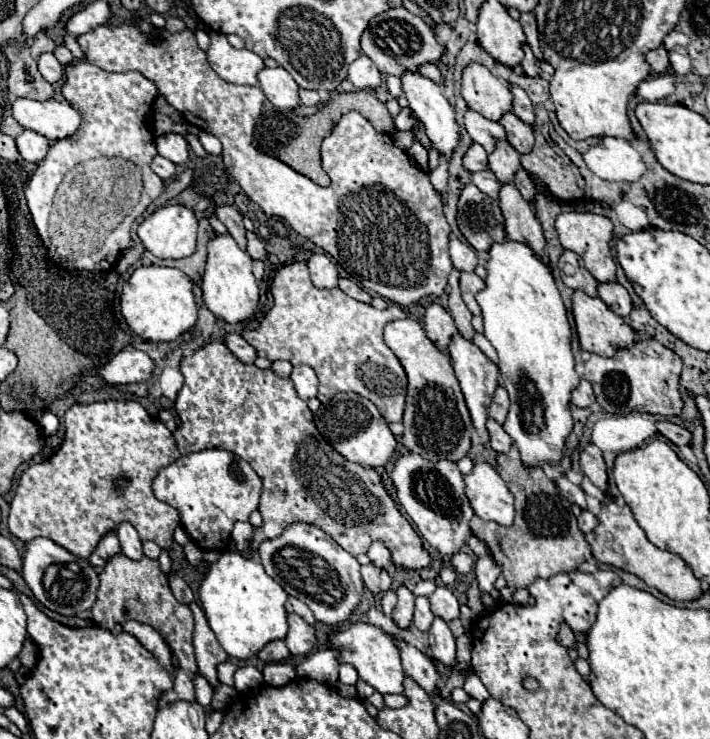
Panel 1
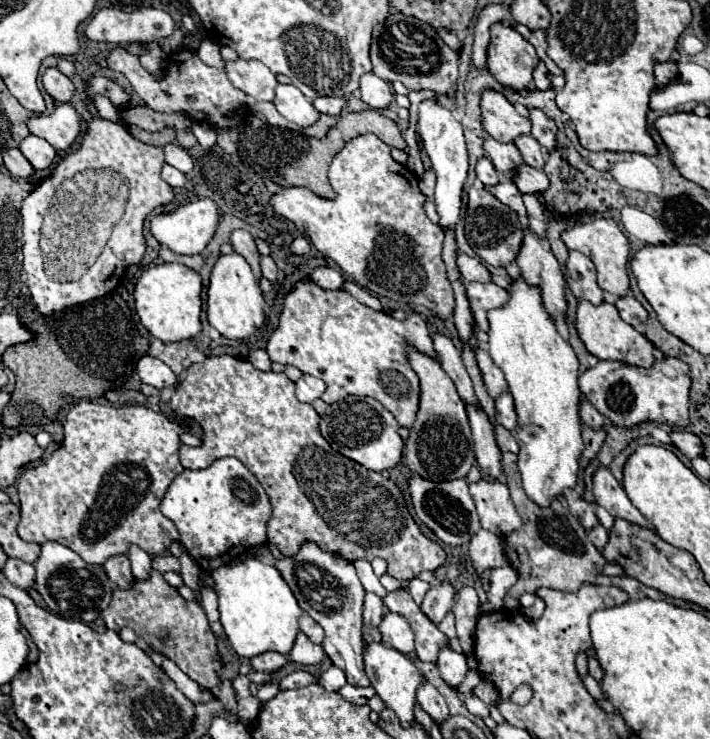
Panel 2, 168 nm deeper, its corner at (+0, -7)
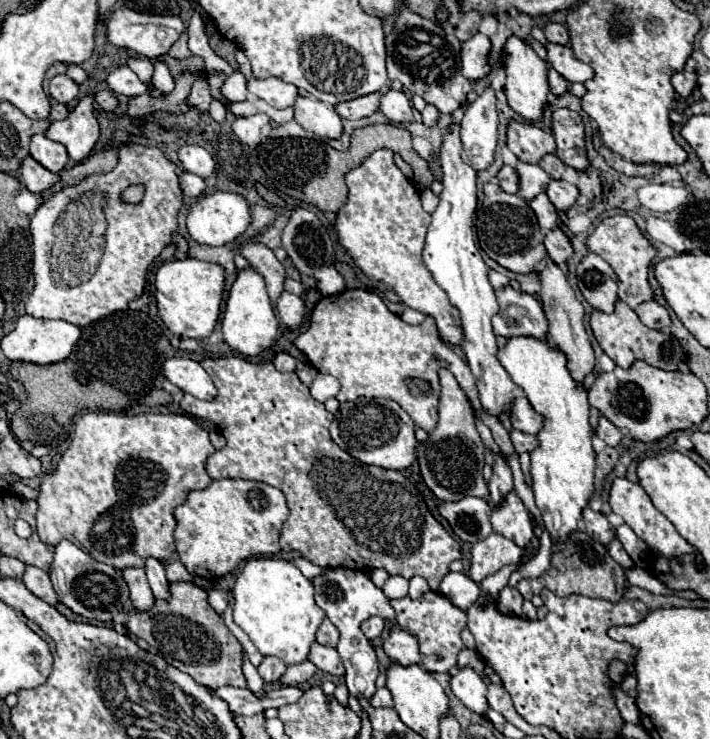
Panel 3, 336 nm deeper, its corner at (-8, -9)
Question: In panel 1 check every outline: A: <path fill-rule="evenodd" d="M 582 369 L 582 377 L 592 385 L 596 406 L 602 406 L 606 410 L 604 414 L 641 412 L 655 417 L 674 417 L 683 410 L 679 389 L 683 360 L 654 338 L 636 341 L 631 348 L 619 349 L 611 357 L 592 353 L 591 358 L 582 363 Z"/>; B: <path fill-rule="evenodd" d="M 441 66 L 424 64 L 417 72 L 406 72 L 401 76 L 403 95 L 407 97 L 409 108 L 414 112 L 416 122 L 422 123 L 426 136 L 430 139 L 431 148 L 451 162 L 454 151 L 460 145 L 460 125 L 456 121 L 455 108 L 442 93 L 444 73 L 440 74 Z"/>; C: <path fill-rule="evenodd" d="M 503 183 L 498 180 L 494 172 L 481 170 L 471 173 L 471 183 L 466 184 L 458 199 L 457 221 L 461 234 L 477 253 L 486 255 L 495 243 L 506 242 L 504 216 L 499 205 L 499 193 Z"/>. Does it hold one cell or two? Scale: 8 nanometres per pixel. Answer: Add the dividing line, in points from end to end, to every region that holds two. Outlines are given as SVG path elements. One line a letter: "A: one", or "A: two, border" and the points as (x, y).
A: one
B: two, border (418, 71), (429, 79), (440, 85)
C: two, border (471, 183), (485, 193), (498, 200)

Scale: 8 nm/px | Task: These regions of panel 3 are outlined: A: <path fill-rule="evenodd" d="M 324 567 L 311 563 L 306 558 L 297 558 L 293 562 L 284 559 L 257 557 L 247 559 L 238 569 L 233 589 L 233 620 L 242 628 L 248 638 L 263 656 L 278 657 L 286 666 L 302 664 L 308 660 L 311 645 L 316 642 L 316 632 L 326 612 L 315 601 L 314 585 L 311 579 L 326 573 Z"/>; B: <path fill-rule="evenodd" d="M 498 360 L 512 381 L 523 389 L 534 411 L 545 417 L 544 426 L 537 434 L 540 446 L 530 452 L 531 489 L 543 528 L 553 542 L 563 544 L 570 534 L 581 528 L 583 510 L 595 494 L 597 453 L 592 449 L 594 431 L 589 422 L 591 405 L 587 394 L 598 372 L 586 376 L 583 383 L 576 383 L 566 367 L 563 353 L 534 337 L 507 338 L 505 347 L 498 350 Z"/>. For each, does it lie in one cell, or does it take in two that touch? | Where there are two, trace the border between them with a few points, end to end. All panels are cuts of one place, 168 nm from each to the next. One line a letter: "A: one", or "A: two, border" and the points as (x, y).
A: two, border (292, 562), (301, 571), (310, 580)
B: one

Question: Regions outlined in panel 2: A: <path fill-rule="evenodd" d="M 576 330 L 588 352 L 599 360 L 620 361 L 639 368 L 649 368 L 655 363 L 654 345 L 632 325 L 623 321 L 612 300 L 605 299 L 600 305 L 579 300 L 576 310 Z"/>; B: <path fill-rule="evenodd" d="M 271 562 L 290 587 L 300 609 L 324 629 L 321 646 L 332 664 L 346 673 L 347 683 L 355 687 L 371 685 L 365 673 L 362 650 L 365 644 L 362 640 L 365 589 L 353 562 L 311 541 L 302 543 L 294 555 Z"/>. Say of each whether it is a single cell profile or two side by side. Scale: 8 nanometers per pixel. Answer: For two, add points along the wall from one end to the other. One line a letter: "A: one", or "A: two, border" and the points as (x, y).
A: one
B: one

